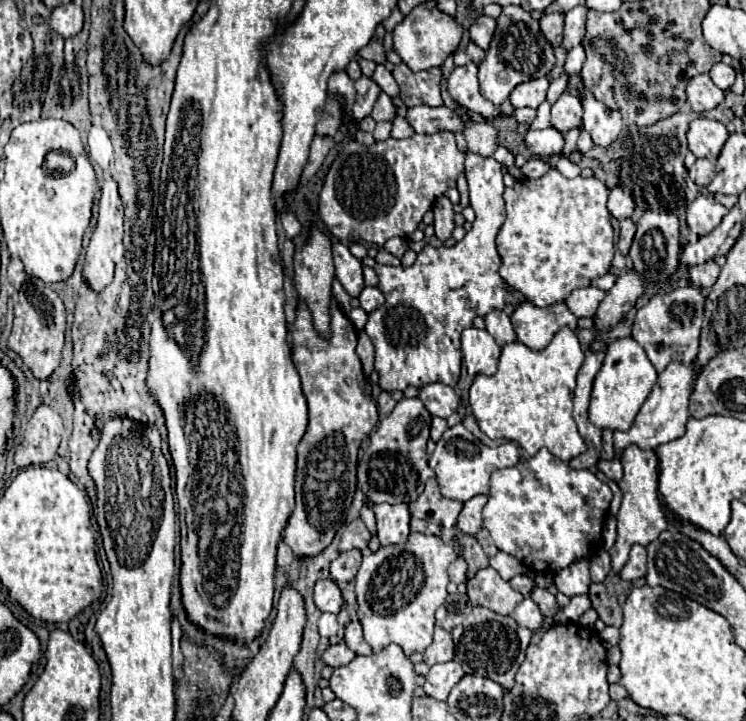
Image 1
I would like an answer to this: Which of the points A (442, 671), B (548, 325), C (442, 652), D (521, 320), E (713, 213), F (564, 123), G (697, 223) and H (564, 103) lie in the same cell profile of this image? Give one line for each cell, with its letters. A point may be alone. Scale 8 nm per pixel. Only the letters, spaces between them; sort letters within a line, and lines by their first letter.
A
B D
C
E G
F H

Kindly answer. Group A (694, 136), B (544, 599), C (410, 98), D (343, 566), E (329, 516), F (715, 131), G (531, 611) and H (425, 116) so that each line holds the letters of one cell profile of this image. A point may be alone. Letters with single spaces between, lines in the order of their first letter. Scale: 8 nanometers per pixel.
A F
B
C
D
E
G
H

